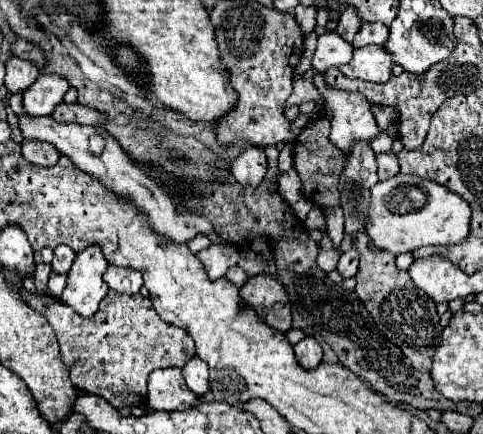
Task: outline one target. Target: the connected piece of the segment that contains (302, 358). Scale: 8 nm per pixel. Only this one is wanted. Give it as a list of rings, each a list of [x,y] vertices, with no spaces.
[[[311,336],[303,338],[293,350],[295,350],[295,358],[297,358],[299,366],[303,366],[305,370],[313,370],[315,366],[319,366],[319,362],[323,358],[323,350],[321,350],[319,342]]]

